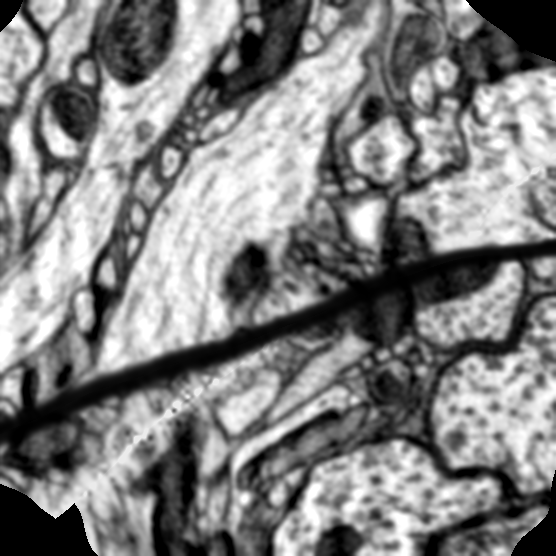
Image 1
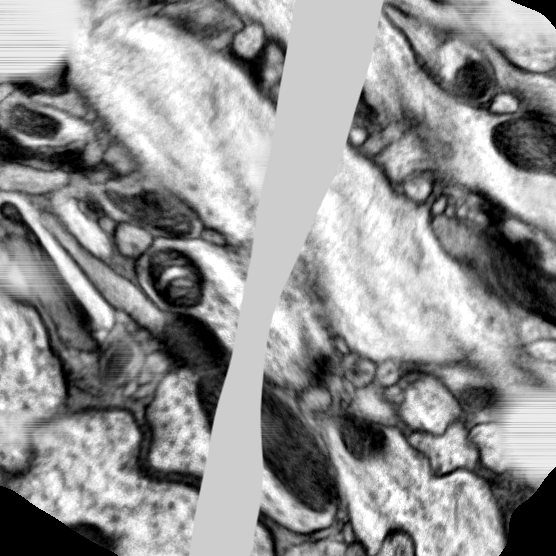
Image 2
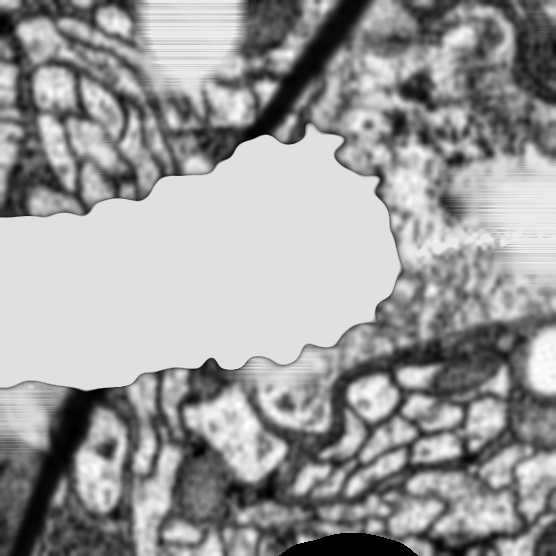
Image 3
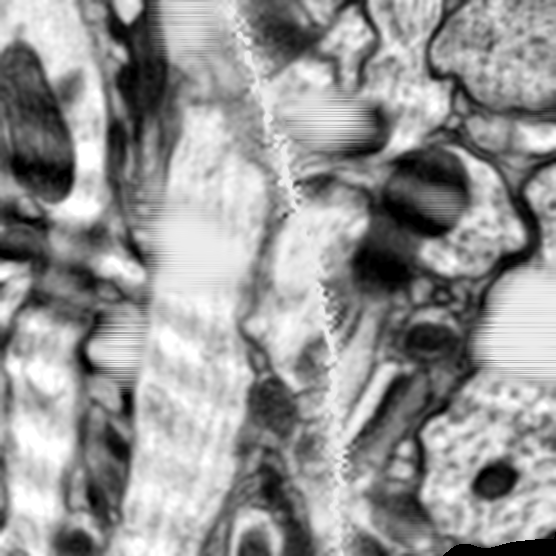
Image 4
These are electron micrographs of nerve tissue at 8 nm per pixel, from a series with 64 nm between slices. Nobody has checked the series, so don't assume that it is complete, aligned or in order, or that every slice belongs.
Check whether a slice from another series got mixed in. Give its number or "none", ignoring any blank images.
3

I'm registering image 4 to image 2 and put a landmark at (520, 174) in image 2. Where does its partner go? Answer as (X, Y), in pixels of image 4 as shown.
(76, 138)

